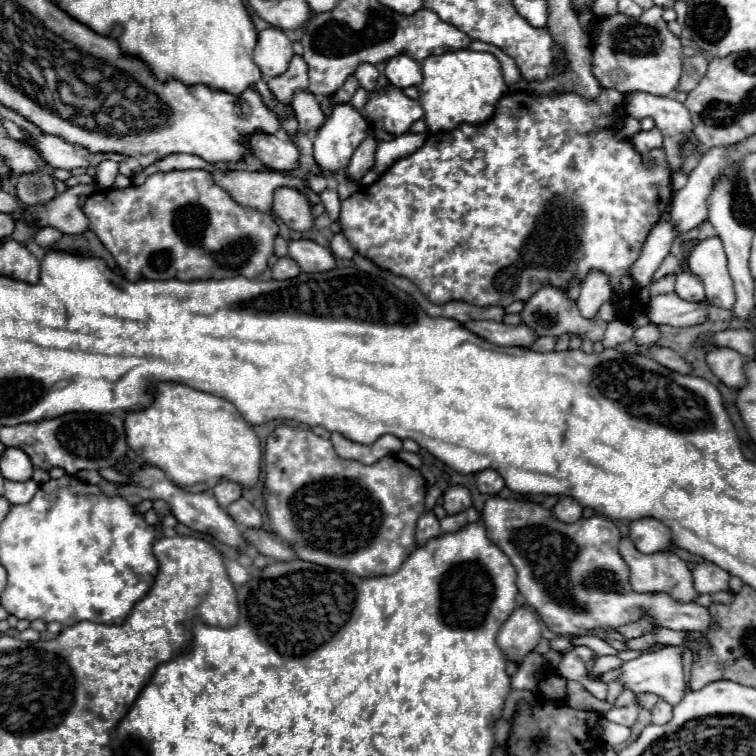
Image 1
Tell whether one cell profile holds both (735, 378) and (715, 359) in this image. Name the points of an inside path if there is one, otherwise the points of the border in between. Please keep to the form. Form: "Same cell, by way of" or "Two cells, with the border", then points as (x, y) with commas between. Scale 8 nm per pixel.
Same cell, by way of (722, 369)

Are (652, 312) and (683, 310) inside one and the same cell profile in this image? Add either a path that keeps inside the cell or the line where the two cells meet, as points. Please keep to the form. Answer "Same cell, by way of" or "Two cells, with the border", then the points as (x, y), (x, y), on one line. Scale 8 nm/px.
Same cell, by way of (667, 314)

